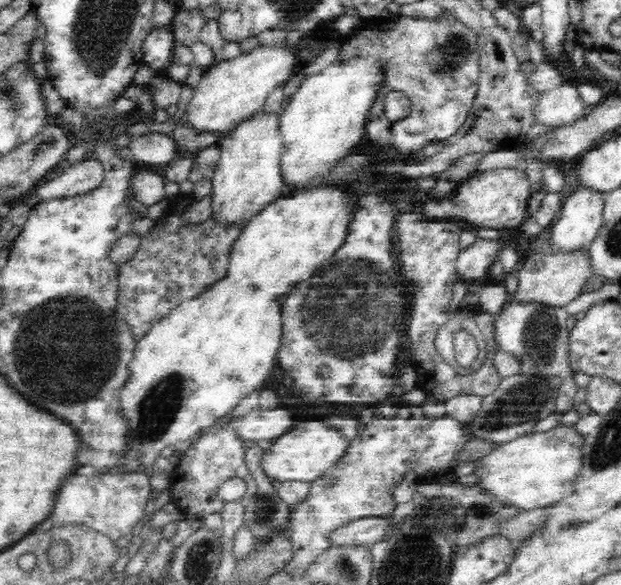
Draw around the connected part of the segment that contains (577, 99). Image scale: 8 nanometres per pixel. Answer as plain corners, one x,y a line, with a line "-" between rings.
572,81
550,92
544,92
537,108
537,118
548,124
571,125
590,113
592,106
582,98

